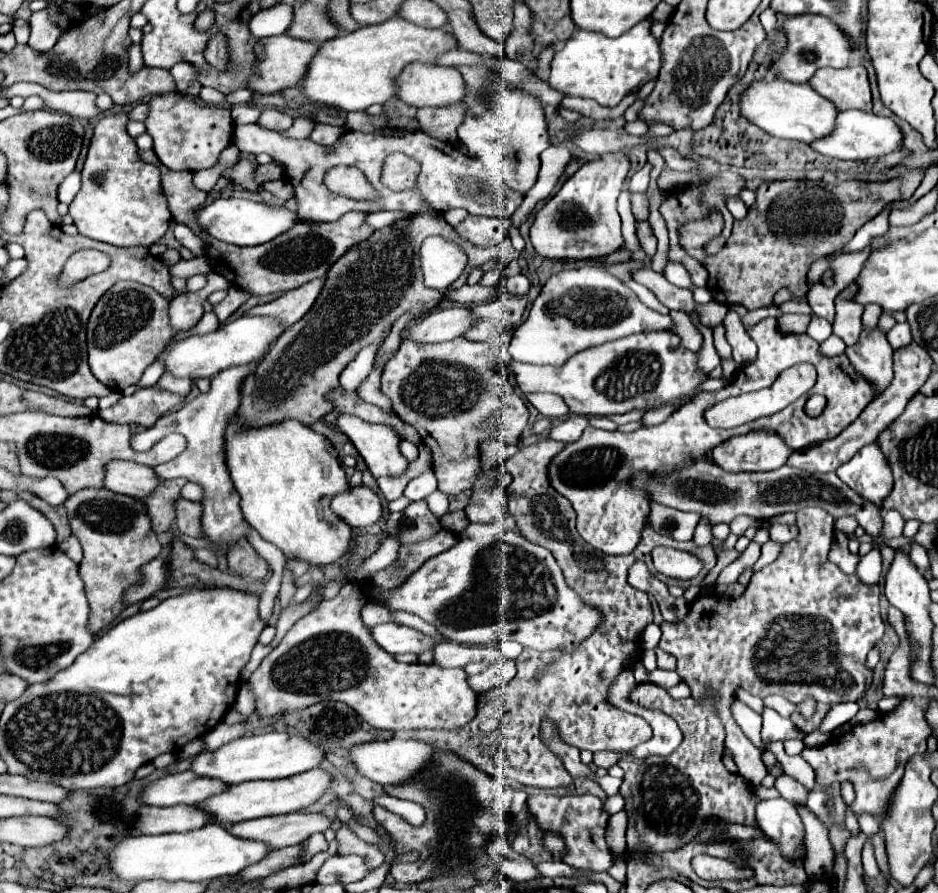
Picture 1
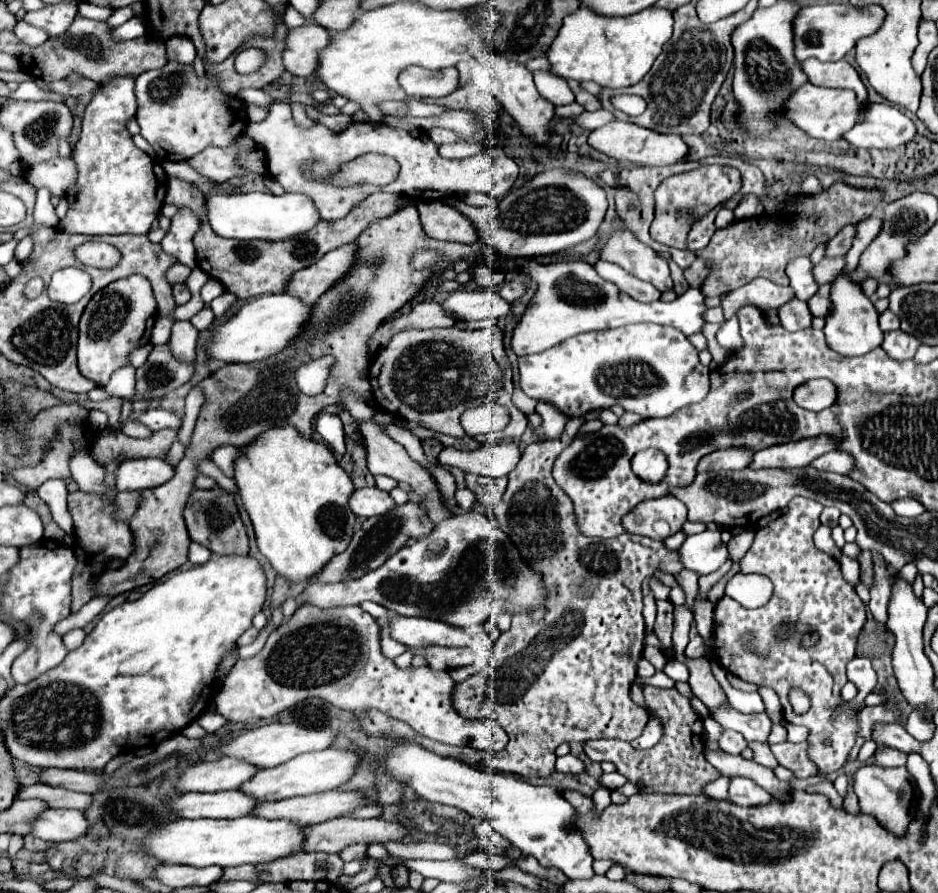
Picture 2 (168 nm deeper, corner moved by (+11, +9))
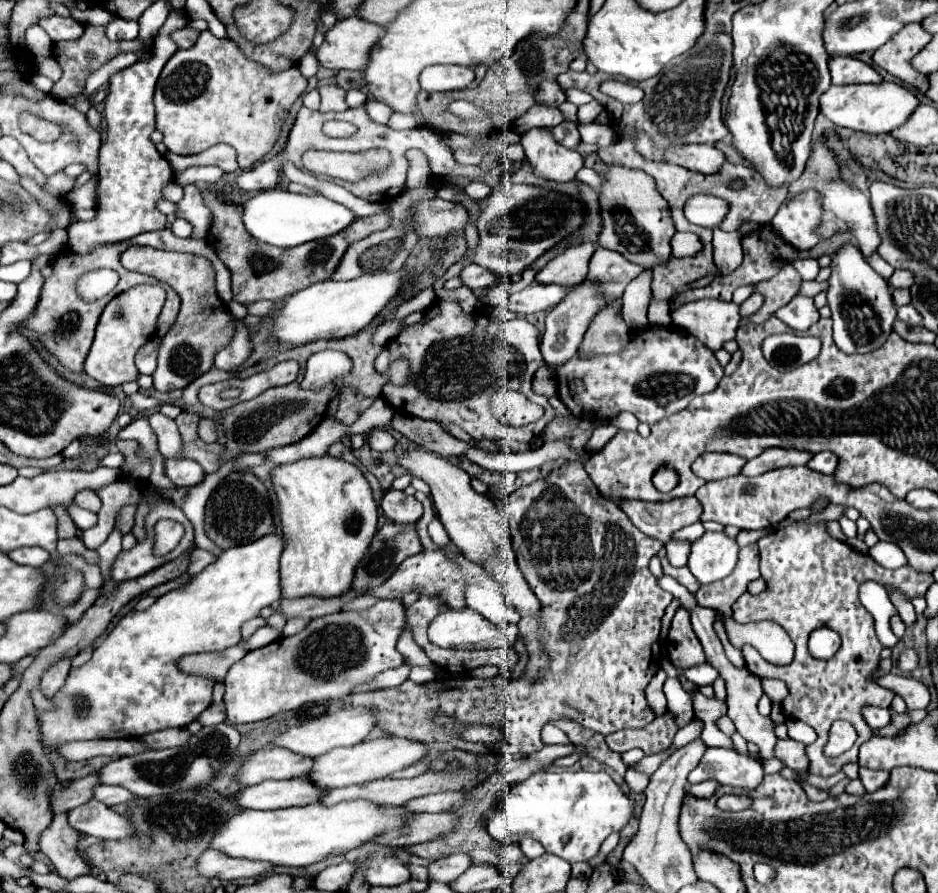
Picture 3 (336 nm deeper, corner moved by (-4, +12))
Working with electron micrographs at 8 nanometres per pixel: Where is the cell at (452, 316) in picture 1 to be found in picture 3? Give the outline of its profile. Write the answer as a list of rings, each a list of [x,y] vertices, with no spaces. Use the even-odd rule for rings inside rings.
[[[532,283],[526,289],[522,289],[510,297],[508,309],[520,317],[524,317],[528,313],[548,311],[548,309],[556,307],[566,297],[566,293],[568,293],[568,287],[564,287],[564,285]]]

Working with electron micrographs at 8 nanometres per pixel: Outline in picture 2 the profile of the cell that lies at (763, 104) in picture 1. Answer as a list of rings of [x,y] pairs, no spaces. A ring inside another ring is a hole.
[[[813,84],[801,86],[801,90],[795,90],[791,98],[785,100],[785,118],[793,122],[799,130],[807,132],[811,138],[823,138],[823,140],[837,140],[843,132],[853,128],[853,124],[859,120],[859,112],[863,108],[863,102],[855,98],[853,90],[833,90],[833,88],[819,88]]]

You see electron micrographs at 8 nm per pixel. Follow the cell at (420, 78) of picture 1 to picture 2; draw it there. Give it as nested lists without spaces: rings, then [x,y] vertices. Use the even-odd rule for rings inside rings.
[[[409,66],[399,74],[399,84],[407,92],[407,96],[441,98],[449,96],[459,88],[459,72],[455,68],[431,72],[419,66]],[[413,92],[439,92],[439,94],[413,94]]]

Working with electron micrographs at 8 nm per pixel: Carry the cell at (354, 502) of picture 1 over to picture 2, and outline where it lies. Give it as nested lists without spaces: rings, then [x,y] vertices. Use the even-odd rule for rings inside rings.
[[[377,486],[357,488],[349,498],[349,508],[353,510],[353,514],[363,516],[363,518],[385,514],[393,506],[395,506],[395,502],[391,500],[391,496],[387,492],[383,492],[383,490],[379,490]]]

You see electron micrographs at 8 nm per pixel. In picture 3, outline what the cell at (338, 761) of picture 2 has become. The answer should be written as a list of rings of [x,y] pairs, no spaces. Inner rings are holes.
[[[386,735],[386,737],[372,739],[372,741],[362,741],[362,743],[352,745],[352,747],[338,747],[326,755],[316,757],[314,767],[310,769],[308,777],[312,783],[316,783],[320,787],[330,787],[330,789],[358,785],[358,783],[368,783],[374,779],[384,779],[384,777],[392,775],[394,771],[406,769],[406,767],[418,763],[420,759],[424,759],[428,753],[430,753],[428,743],[416,743],[410,739]]]

